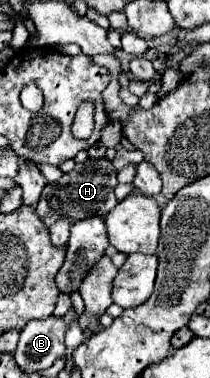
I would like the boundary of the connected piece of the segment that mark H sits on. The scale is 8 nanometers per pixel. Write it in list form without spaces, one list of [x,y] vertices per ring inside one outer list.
[[[88,159],[86,163],[76,163],[74,169],[66,175],[62,175],[58,181],[48,183],[42,191],[40,203],[36,205],[36,213],[40,219],[50,227],[56,219],[66,217],[72,223],[86,219],[86,217],[106,217],[108,211],[118,203],[114,195],[114,187],[118,185],[116,181],[116,169],[110,159]]]

